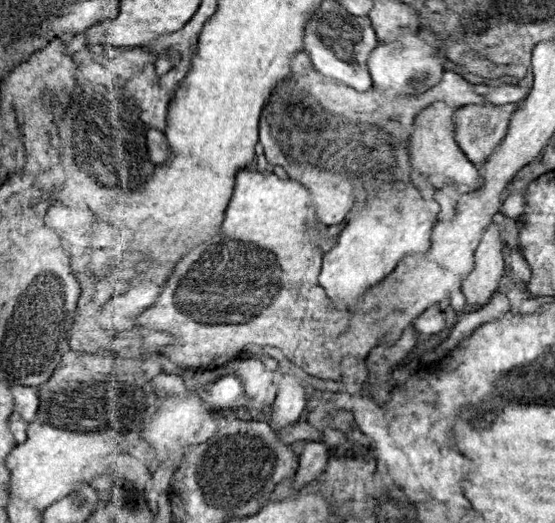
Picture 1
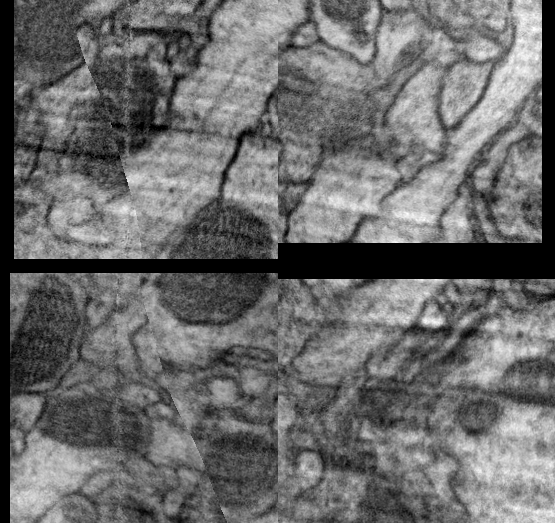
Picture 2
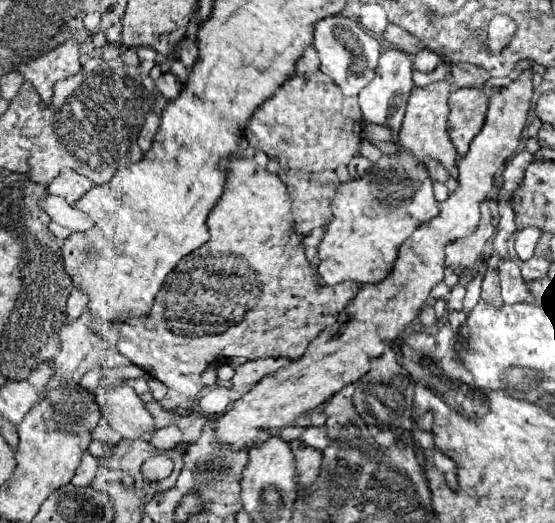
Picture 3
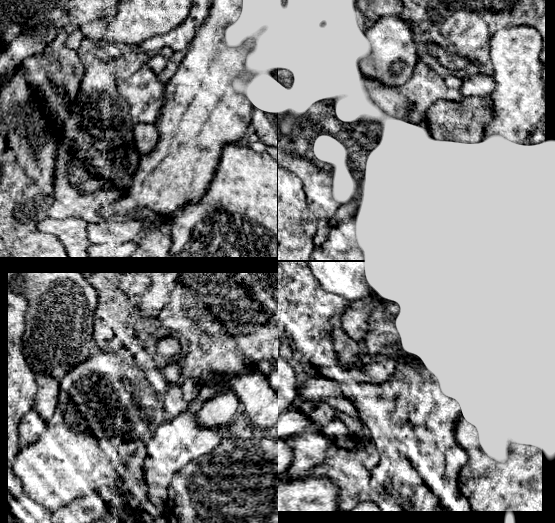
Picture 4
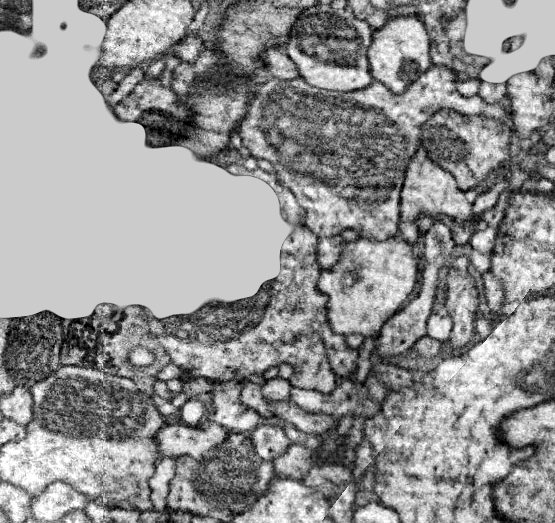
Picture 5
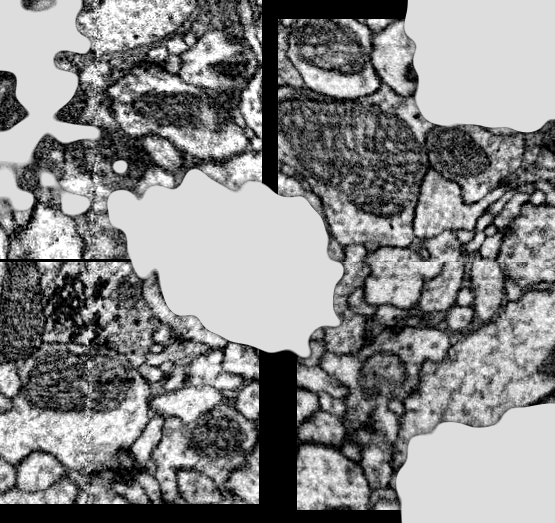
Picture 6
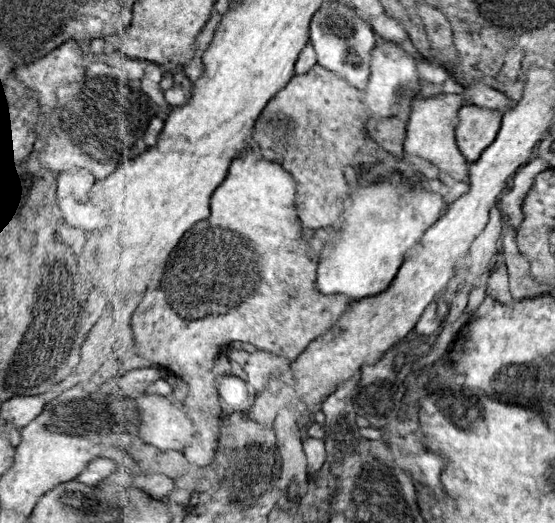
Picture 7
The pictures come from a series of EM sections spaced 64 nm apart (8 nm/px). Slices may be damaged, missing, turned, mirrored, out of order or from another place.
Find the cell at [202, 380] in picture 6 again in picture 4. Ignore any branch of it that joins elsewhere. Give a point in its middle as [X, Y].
[261, 403]

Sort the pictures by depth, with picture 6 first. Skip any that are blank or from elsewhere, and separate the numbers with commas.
6, 5, 4, 1, 2, 7, 3

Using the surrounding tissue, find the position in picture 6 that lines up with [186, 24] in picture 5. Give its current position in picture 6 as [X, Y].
[185, 11]

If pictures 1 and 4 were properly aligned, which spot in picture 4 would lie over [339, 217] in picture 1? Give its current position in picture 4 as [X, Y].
[328, 212]

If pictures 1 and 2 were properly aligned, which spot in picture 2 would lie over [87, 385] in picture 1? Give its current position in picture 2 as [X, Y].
[92, 397]

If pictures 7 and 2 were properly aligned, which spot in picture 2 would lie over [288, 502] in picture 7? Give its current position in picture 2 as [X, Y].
[278, 513]

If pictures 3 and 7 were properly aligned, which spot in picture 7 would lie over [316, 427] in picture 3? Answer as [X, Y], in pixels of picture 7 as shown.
[318, 423]

